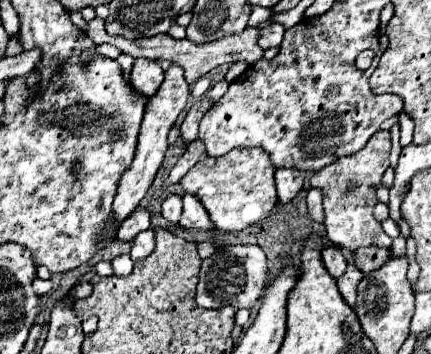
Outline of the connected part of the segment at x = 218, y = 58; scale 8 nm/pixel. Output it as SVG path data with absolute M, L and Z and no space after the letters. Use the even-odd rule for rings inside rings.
M95 17L93 21L87 21L87 27L83 29L83 33L95 43L95 45L103 45L109 43L117 49L121 49L123 53L131 55L131 57L145 57L145 59L155 59L155 61L171 61L177 63L185 69L185 81L189 85L193 85L199 77L207 75L211 69L223 65L223 63L235 63L235 61L247 61L249 65L263 59L263 49L257 45L257 37L259 37L259 29L247 27L243 33L235 35L235 37L223 37L219 41L211 41L205 45L197 45L193 41L187 39L173 39L169 35L155 35L155 37L143 37L143 39L125 39L125 37L117 37L117 35L107 35L105 31L105 23L103 19Z

